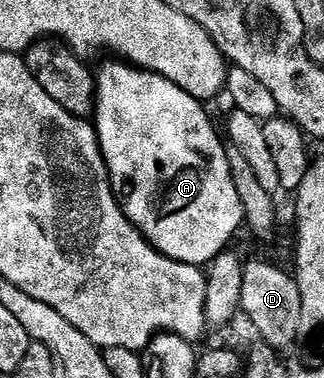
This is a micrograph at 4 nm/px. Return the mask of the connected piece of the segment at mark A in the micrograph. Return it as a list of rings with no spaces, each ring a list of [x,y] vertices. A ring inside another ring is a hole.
[[[106,60],[99,70],[96,70],[96,129],[98,132],[98,142],[102,146],[102,155],[106,161],[106,167],[110,173],[110,183],[114,189],[114,195],[118,197],[118,203],[122,206],[122,211],[128,216],[128,220],[138,229],[139,232],[160,253],[168,256],[174,262],[183,262],[189,266],[205,267],[214,261],[217,254],[223,253],[227,249],[226,246],[234,238],[234,233],[244,226],[244,215],[242,205],[240,204],[240,196],[236,196],[236,188],[232,185],[232,172],[228,168],[228,156],[226,155],[227,143],[224,141],[223,135],[216,127],[210,123],[210,118],[206,115],[206,110],[201,101],[192,97],[188,92],[184,92],[184,88],[180,88],[176,84],[172,84],[172,80],[168,80],[164,76],[154,74],[151,70],[142,70],[139,66],[131,66],[125,60]]]

